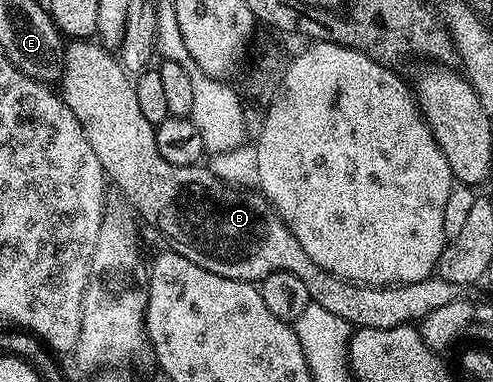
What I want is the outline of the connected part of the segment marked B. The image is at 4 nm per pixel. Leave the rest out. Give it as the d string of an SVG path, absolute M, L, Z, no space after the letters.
M69 41L64 44L60 83L61 100L67 105L67 109L71 109L71 113L75 113L75 121L79 121L87 142L91 144L91 149L95 149L95 157L99 157L99 165L103 165L106 180L112 186L114 183L125 194L122 195L124 202L169 242L166 243L168 250L187 257L187 261L199 265L199 269L207 269L219 277L254 285L260 284L261 280L276 271L295 273L295 277L299 277L299 281L307 285L307 293L312 302L323 305L323 309L335 313L335 317L343 317L343 321L347 321L353 329L395 329L404 323L413 325L427 317L427 313L462 298L462 284L443 281L440 277L399 283L395 287L368 287L341 279L315 265L315 261L307 257L303 245L295 241L295 233L287 229L287 225L277 216L260 190L225 183L205 165L176 167L163 161L163 157L159 157L159 145L155 145L156 126L147 121L143 113L139 113L139 97L134 80L122 67L120 58L100 42Z

